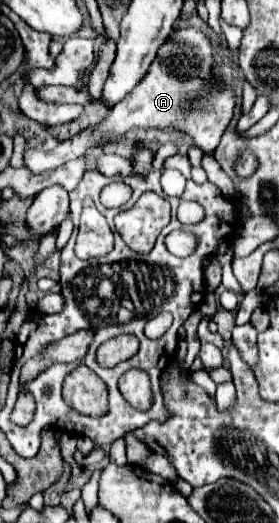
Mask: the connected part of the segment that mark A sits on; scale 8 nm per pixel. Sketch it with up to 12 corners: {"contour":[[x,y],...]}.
{"contour":[[182,28],[108,116],[54,150],[44,172],[132,128],[174,126],[214,152],[234,90],[210,76],[210,40]]}

